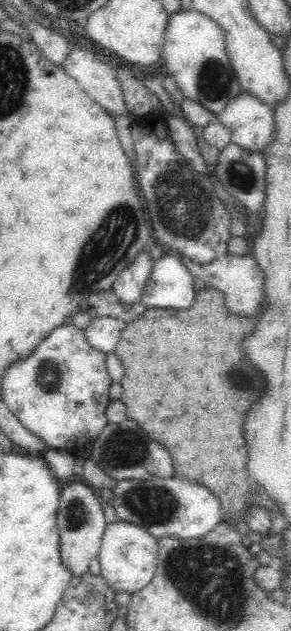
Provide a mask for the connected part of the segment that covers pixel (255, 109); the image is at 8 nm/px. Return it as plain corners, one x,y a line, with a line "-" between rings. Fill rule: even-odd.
246,91
228,101
217,121
230,129
232,143
250,151
262,152
275,130
272,105

